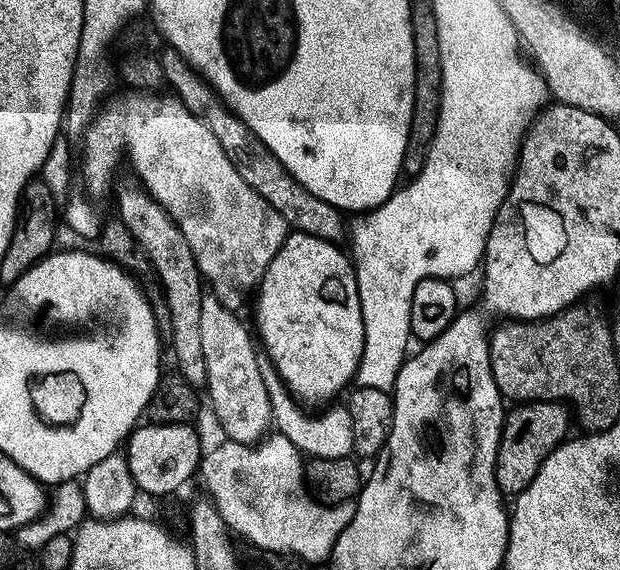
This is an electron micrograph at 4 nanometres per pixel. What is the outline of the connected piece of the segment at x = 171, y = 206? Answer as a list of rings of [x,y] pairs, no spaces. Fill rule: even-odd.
[[[130,90],[127,96],[107,99],[99,107],[98,115],[88,126],[82,147],[82,178],[86,182],[85,191],[102,192],[114,180],[114,171],[122,160],[122,148],[134,167],[137,183],[150,193],[160,207],[174,219],[176,226],[196,258],[196,266],[209,291],[231,310],[241,309],[246,299],[262,282],[262,275],[268,270],[268,262],[276,258],[280,246],[288,235],[288,226],[236,170],[232,158],[224,154],[224,146],[216,142],[216,134],[208,130],[206,123],[182,104],[173,94],[141,92]]]

